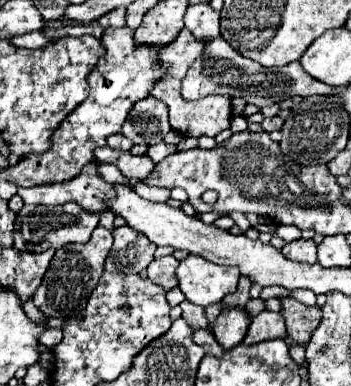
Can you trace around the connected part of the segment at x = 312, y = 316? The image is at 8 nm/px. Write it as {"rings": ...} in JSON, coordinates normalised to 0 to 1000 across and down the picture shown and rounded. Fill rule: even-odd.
{"rings":[[[801,772],[801,813],[818,834],[818,876],[840,896],[875,896],[920,829],[915,793],[869,793],[840,772]]]}

